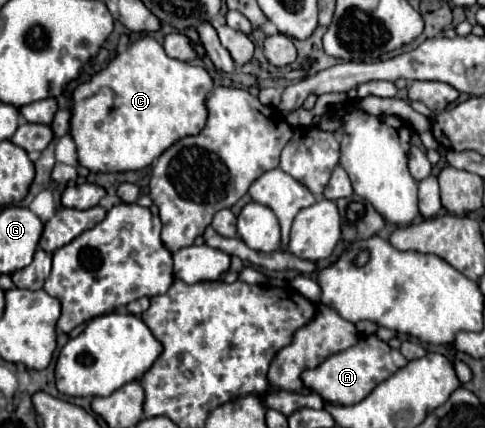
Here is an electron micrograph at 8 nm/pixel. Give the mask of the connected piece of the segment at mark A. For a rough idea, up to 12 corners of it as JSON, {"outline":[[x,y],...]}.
{"outline":[[376,335],[302,371],[326,403],[354,405],[406,363]]}

